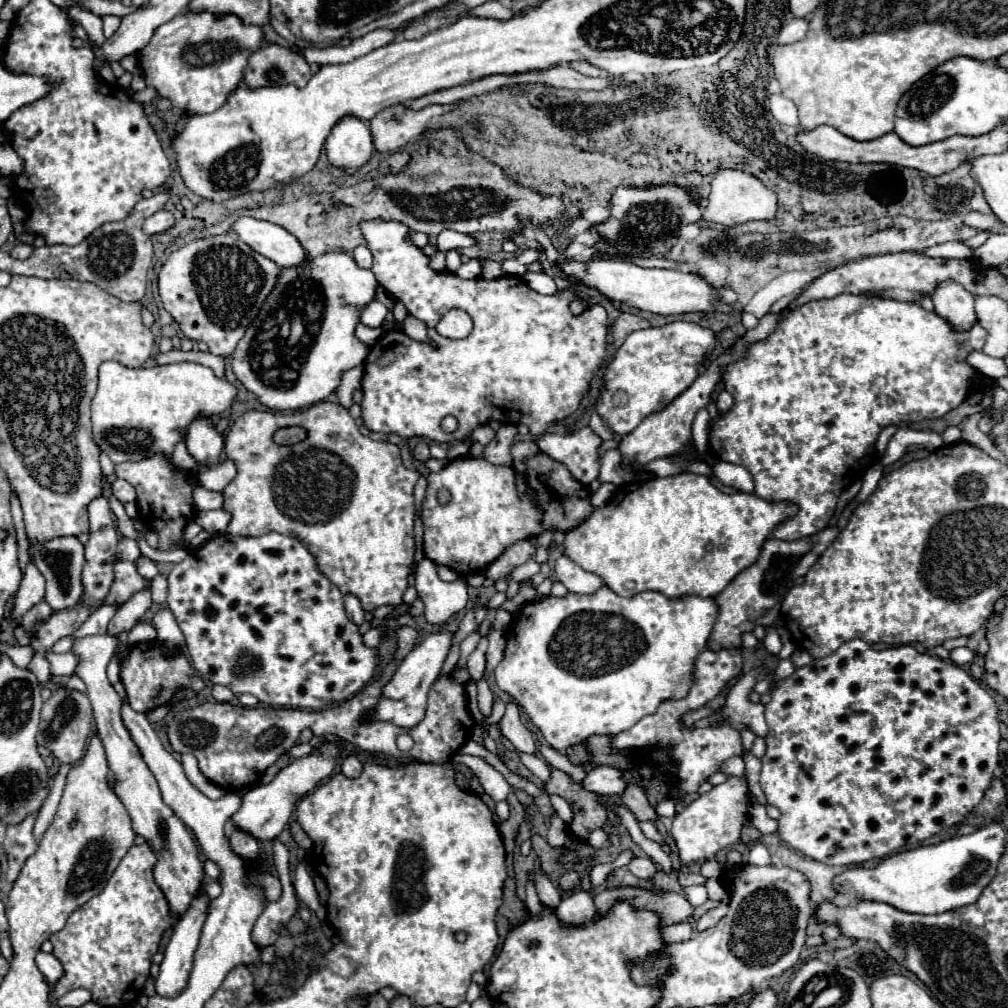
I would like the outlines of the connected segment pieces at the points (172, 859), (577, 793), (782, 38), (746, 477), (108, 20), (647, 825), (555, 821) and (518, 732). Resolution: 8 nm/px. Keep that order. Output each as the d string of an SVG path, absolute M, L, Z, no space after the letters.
M97 634L97 636L85 636L85 638L75 640L73 652L81 658L75 674L87 684L87 696L89 696L93 712L95 712L97 734L103 742L107 762L109 762L109 768L115 778L113 792L119 796L119 800L127 808L131 822L133 822L133 830L137 834L141 834L153 848L153 852L157 856L157 864L153 870L155 882L163 890L173 914L179 918L187 910L193 896L199 892L199 888L205 880L205 872L203 872L203 864L199 860L199 850L197 850L193 834L177 818L177 814L161 800L157 780L151 774L151 770L147 768L137 744L133 742L131 734L127 732L127 728L123 724L123 718L121 718L123 702L121 702L119 694L113 690L113 686L105 674L107 664L111 662L113 654L117 652L117 646L119 646L119 640L117 640L117 636L111 636L111 634Z
M549 768L551 778L545 782L547 794L557 794L565 798L573 810L573 820L567 830L581 842L587 842L589 834L597 828L605 828L609 822L609 812L605 808L605 798L601 794L589 792L581 782L573 780L567 772Z
M791 20L781 32L779 32L779 44L795 44L805 38L809 30L809 22L803 20Z
M719 460L713 466L713 474L725 486L733 486L735 490L741 490L741 492L753 492L753 476L751 476L751 472L747 472L747 468L739 466L739 464Z
M103 16L103 30L105 30L105 38L111 38L117 28L121 24L121 18L119 16Z
M639 822L639 826L641 826L641 830L643 830L643 834L649 838L649 840L655 840L655 842L659 842L661 844L661 848L665 850L665 852L669 852L669 848L665 846L665 842L663 842L663 838L661 838L661 834L655 830L655 826L651 824L651 822Z
M553 814L553 816L551 816L551 822L549 822L548 833L546 836L546 840L550 846L553 846L553 848L565 846L565 841L567 837L565 827L566 825L563 820L559 818L559 814Z
M507 704L507 712L499 722L503 736L519 750L519 752L527 752L527 754L537 754L537 744L531 738L531 732L527 732L527 728L521 724L519 720L519 706Z

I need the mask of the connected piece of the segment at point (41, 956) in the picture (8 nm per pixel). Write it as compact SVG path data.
M37 952L35 956L35 964L39 968L39 972L49 980L49 982L55 982L59 980L59 976L63 974L63 968L59 964L59 960L53 956L53 954L45 954L45 952Z

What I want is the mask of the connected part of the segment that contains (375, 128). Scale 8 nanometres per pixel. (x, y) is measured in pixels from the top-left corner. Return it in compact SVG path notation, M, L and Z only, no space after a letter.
M459 102L453 104L435 104L423 110L409 110L405 104L395 104L385 108L371 120L371 134L377 152L395 152L405 144L413 142L415 136L421 136L427 128L431 118L447 114L459 108Z

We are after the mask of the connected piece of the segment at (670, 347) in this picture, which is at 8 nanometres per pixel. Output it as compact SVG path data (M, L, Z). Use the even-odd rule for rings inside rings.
M671 322L661 328L633 332L617 350L605 372L605 388L597 398L597 414L613 434L635 430L647 416L661 412L697 378L697 366L713 350L715 334L691 322Z

